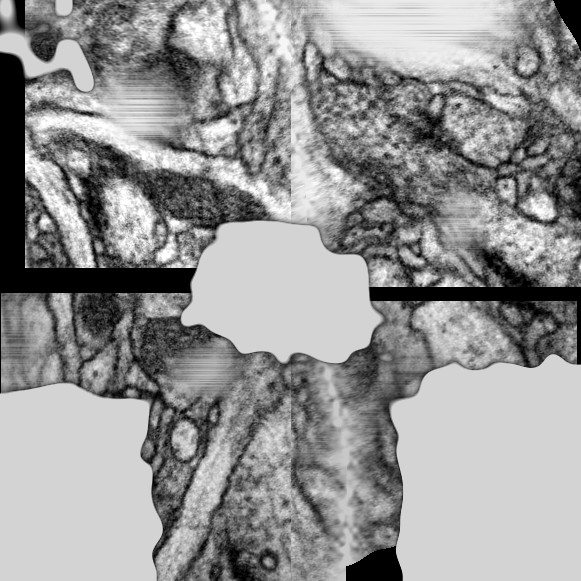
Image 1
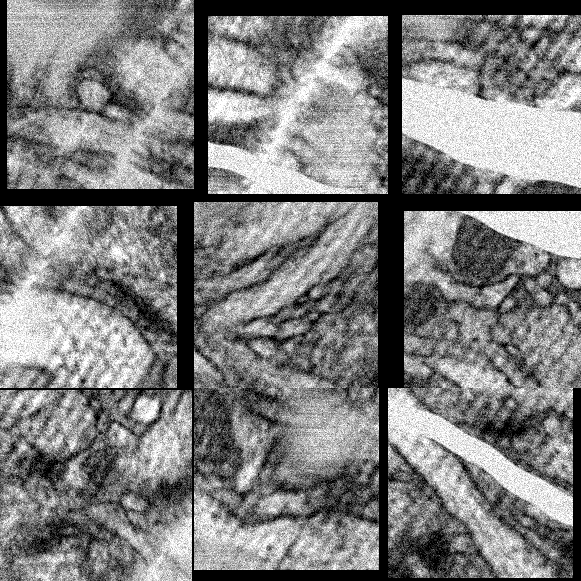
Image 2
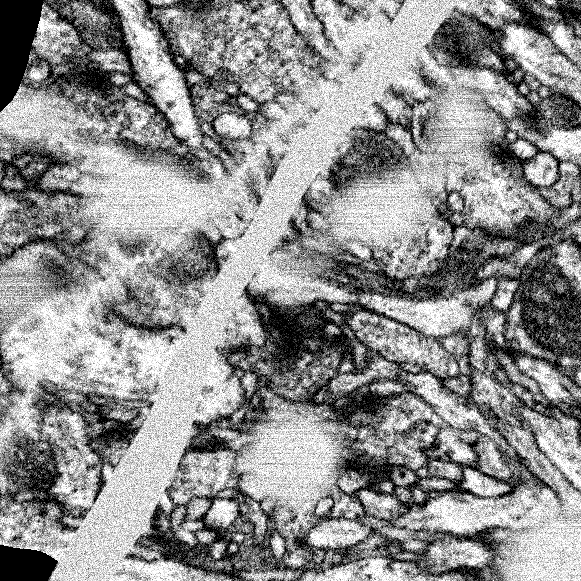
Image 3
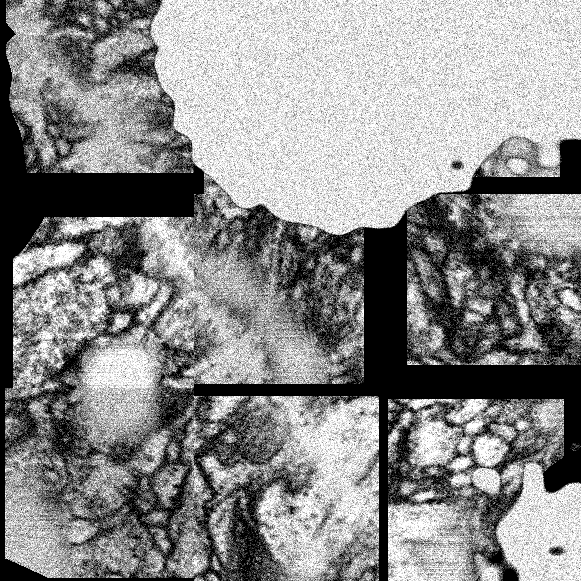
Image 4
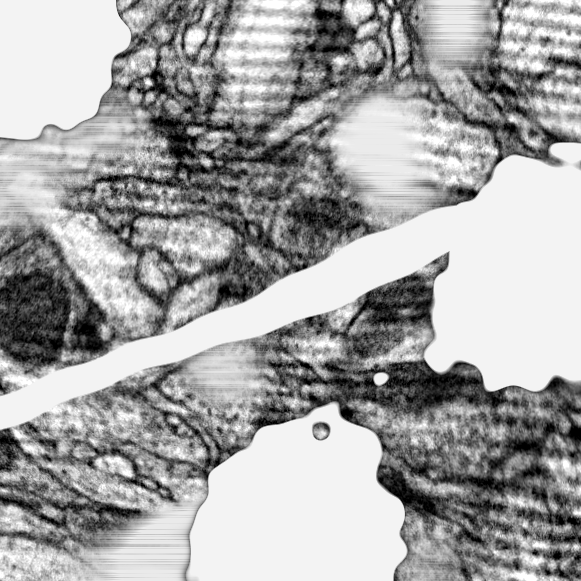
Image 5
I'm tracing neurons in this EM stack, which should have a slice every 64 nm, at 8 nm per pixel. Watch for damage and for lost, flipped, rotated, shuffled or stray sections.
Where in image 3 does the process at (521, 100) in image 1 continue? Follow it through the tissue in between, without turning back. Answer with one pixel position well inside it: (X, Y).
(336, 533)

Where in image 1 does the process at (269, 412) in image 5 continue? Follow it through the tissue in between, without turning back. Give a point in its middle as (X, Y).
(181, 340)

